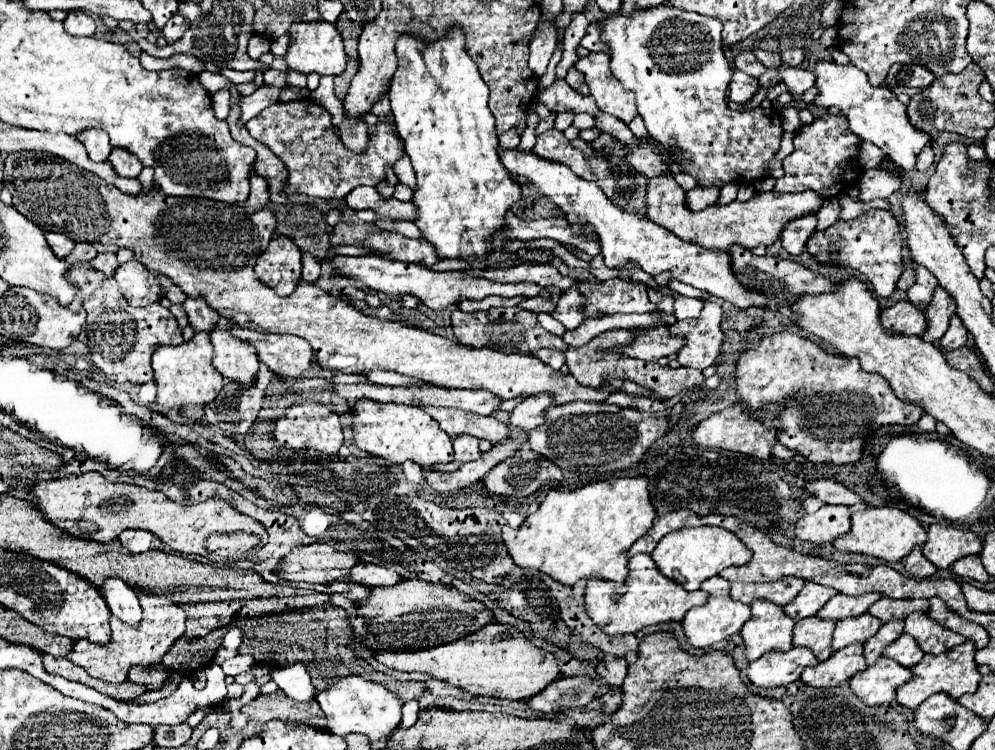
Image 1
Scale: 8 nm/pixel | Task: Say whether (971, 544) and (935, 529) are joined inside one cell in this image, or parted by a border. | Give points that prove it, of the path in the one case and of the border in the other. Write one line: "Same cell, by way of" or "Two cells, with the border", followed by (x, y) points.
Same cell, by way of (971, 545)

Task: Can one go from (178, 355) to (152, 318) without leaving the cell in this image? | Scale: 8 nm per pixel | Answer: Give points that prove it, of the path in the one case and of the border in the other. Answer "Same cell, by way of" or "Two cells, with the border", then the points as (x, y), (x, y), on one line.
Two cells, with the border (153, 381), (151, 359), (155, 349), (165, 345), (179, 346), (183, 341)

